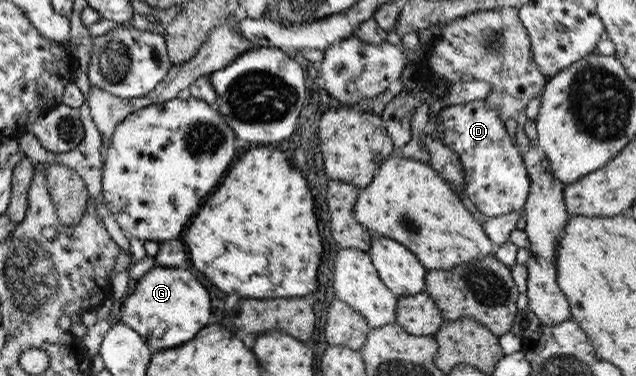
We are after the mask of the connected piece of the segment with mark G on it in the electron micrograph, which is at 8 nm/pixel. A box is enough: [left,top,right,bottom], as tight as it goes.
[119,267,209,354]

